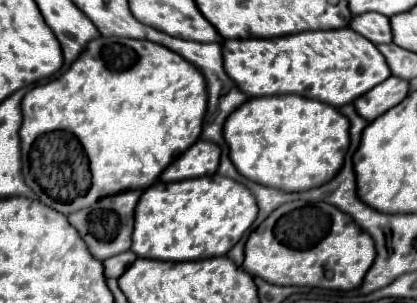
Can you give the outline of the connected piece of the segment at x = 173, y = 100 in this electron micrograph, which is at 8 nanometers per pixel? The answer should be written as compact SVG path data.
M98 37L94 41L88 43L88 49L82 51L82 55L70 65L70 69L66 73L62 73L60 77L44 83L44 85L36 85L32 87L24 99L22 99L22 113L24 113L24 123L20 129L20 141L22 141L22 173L26 179L26 185L36 193L36 197L52 207L58 213L68 215L70 211L88 207L90 203L98 201L100 197L108 195L108 193L120 193L126 189L142 189L152 185L162 169L174 159L178 157L178 153L186 151L200 135L202 131L202 115L206 115L206 81L202 79L202 73L198 73L198 69L190 63L186 63L186 59L178 57L174 51L150 43L150 41L134 41L134 39L122 39L122 37Z

